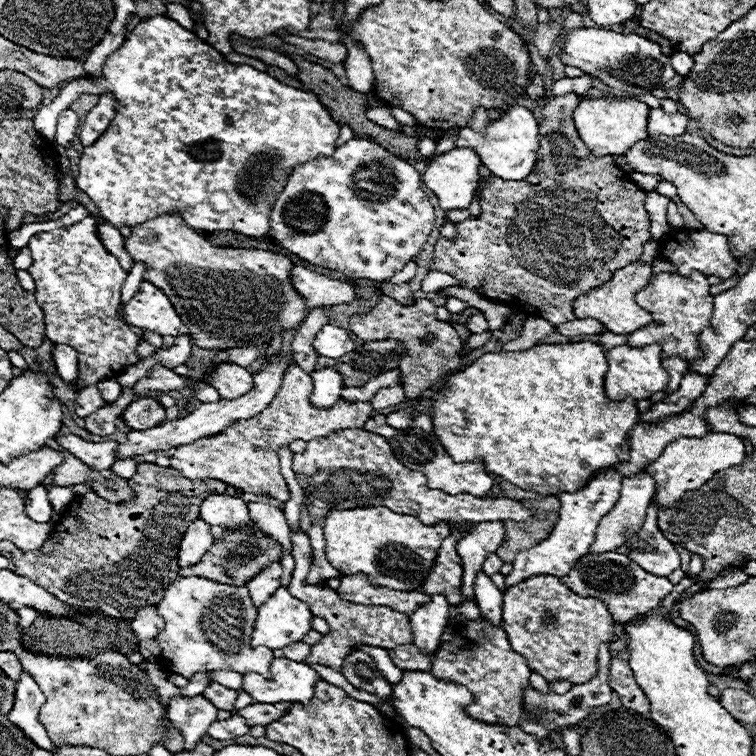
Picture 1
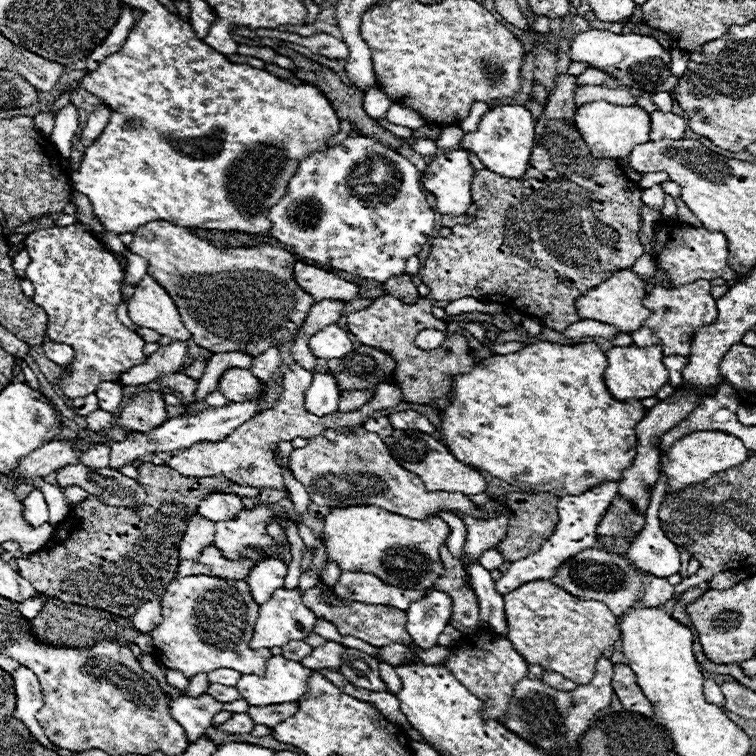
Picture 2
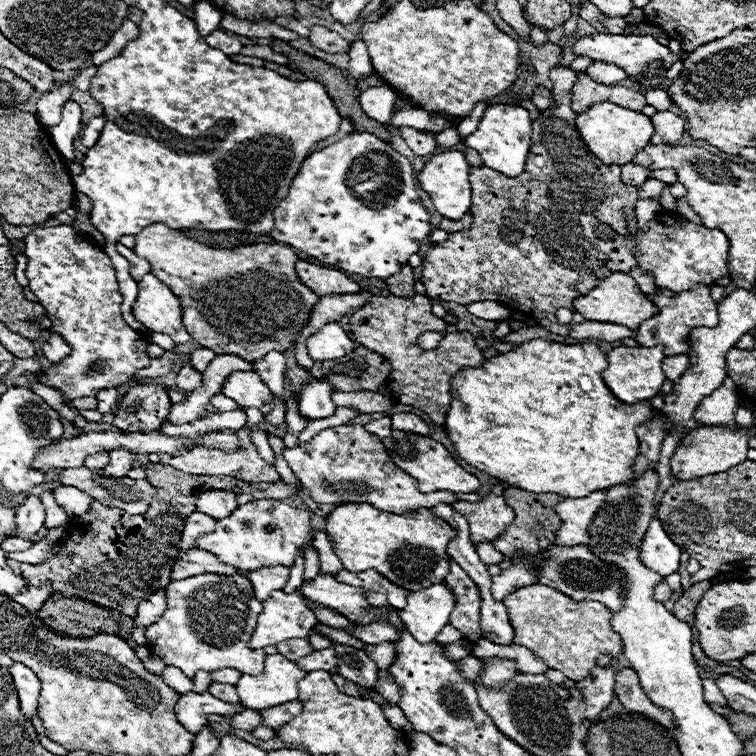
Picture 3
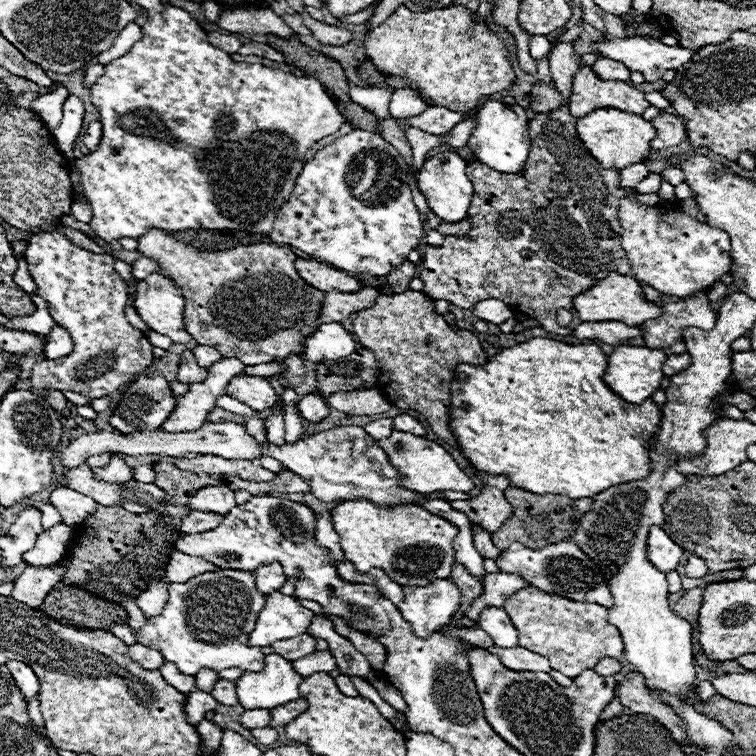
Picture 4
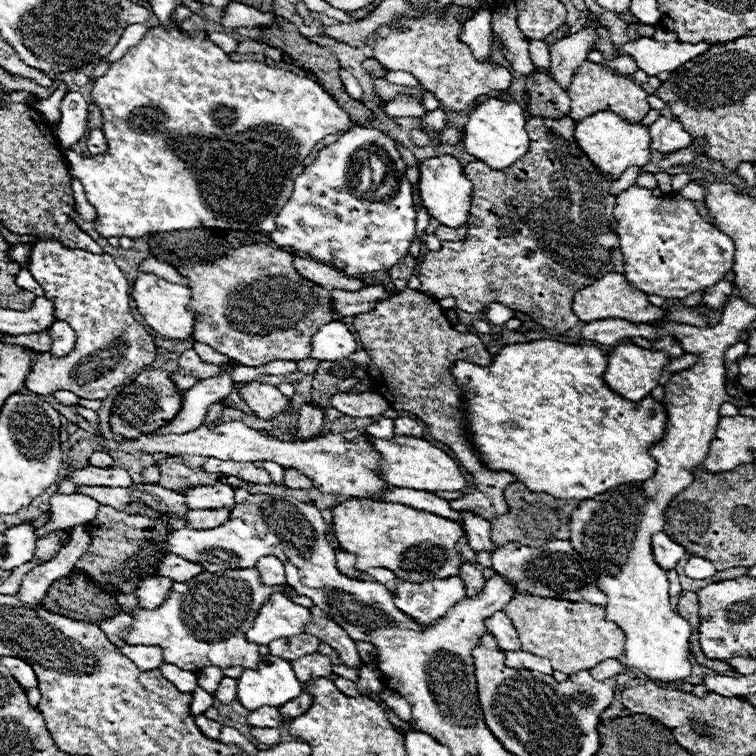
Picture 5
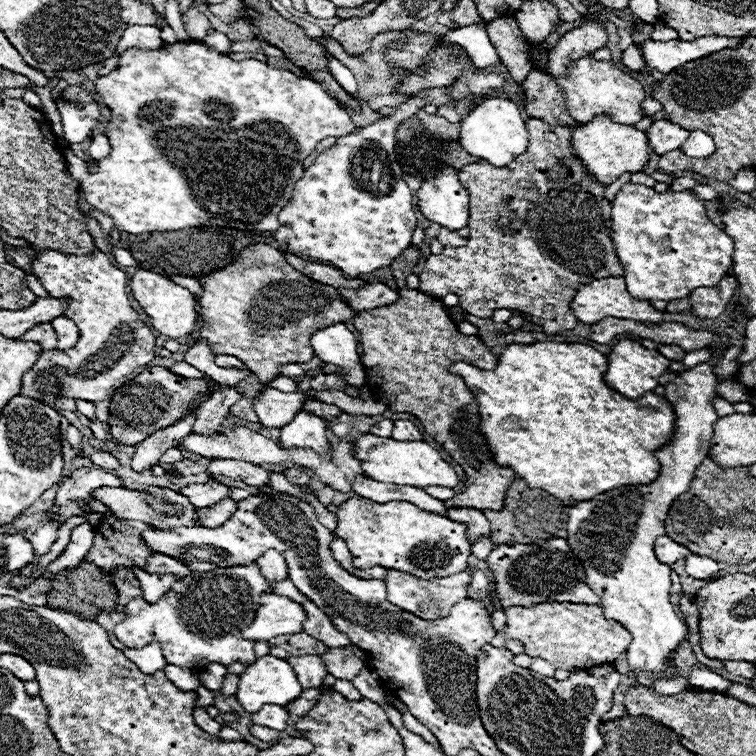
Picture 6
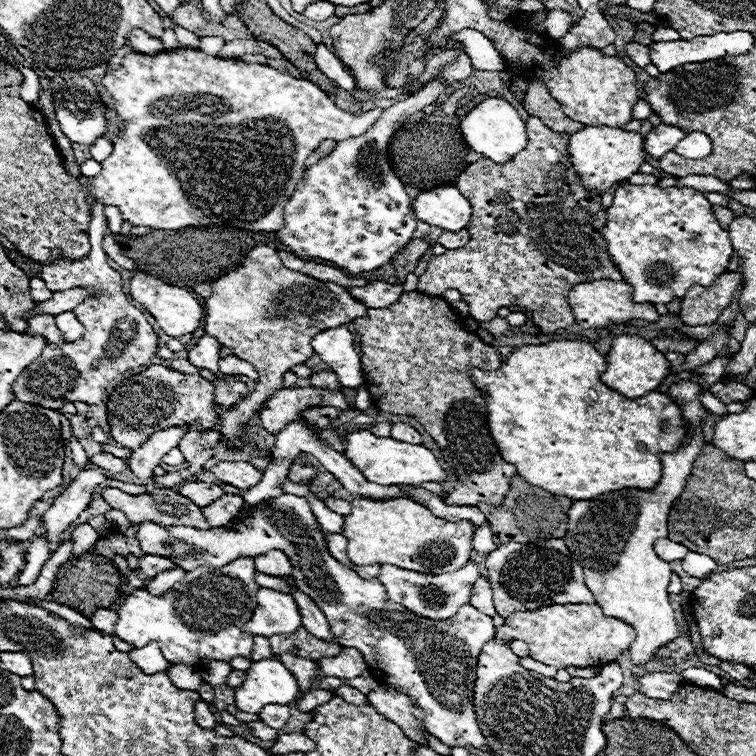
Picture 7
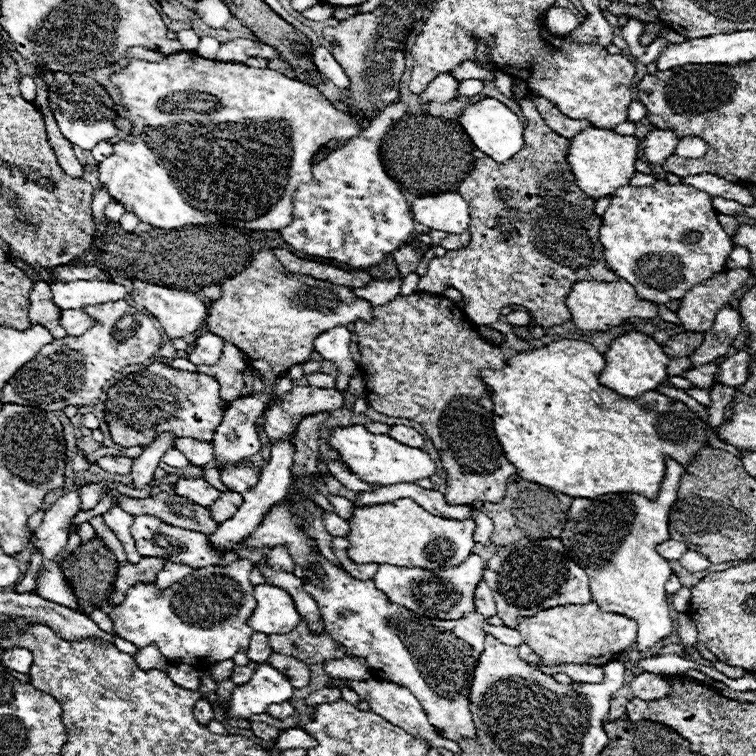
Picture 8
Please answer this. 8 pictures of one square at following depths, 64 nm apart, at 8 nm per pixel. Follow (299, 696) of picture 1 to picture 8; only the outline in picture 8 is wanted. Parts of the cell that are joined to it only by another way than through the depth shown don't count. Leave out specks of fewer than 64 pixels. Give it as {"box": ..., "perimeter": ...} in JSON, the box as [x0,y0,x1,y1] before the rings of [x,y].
{"box":[228,662,296,720],"perimeter":[[[260,662],[252,678],[246,684],[234,688],[228,714],[242,720],[252,714],[264,714],[270,704],[288,702],[294,690],[296,688],[280,670],[276,670],[268,662]]]}

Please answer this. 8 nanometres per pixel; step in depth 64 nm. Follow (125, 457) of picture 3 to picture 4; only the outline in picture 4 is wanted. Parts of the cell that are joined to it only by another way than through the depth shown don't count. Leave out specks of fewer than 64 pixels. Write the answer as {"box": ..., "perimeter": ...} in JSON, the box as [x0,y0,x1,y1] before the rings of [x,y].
{"box":[92,454,128,484],"perimeter":[[[112,454],[108,466],[94,468],[92,472],[98,480],[108,480],[108,482],[114,482],[114,484],[128,482],[128,464],[124,462],[122,454]]]}

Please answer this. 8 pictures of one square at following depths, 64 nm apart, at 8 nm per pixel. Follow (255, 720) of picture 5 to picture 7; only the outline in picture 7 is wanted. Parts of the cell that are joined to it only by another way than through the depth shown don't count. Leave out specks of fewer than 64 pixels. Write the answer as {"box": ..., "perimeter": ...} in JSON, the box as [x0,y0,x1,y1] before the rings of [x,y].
{"box":[258,704,290,728],"perimeter":[[[268,704],[268,708],[262,708],[262,712],[258,714],[260,722],[268,724],[270,728],[284,728],[288,718],[290,718],[290,708],[280,708],[280,704]]]}

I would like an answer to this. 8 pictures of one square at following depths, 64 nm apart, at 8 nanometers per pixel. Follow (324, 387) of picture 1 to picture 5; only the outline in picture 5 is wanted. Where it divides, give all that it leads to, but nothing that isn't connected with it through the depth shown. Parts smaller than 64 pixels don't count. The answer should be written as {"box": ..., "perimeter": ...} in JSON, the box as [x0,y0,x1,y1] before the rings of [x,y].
{"box":[294,402,324,438],"perimeter":[[[306,402],[302,404],[302,408],[298,410],[298,424],[296,424],[296,432],[294,436],[298,438],[316,438],[318,436],[318,430],[324,422],[324,410]]]}

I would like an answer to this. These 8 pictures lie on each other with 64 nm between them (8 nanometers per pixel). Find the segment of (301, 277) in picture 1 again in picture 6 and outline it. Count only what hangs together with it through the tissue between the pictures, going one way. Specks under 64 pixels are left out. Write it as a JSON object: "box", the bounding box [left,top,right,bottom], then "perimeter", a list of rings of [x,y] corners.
{"box":[286,254,364,290],"perimeter":[[[286,254],[286,258],[288,258],[288,264],[292,268],[296,268],[298,272],[302,272],[304,276],[308,276],[308,278],[312,278],[316,282],[322,282],[322,284],[328,284],[328,286],[334,286],[334,288],[354,288],[354,290],[364,286],[364,280],[346,278],[344,272],[340,272],[334,266],[308,262],[308,260],[302,260],[302,258],[294,256],[294,254]]]}

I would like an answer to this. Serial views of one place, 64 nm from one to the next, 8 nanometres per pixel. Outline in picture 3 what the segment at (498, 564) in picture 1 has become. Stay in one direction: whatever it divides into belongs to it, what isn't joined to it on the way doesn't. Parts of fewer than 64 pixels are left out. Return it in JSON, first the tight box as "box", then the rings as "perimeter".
{"box":[478,544,504,566],"perimeter":[[[480,544],[478,546],[478,556],[480,556],[480,562],[484,566],[490,566],[490,564],[500,564],[504,560],[504,556],[492,546],[492,544]]]}

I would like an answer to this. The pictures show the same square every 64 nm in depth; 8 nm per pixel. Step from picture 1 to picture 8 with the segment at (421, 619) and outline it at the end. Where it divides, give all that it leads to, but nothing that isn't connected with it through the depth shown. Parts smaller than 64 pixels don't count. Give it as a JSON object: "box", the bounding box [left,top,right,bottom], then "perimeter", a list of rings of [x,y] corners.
{"box":[374,554,484,620],"perimeter":[[[472,554],[464,564],[442,572],[380,564],[374,580],[376,586],[388,594],[390,602],[396,602],[426,618],[452,620],[452,618],[460,618],[464,612],[474,610],[474,590],[476,584],[482,580],[482,572],[484,572],[484,560],[478,554]]]}

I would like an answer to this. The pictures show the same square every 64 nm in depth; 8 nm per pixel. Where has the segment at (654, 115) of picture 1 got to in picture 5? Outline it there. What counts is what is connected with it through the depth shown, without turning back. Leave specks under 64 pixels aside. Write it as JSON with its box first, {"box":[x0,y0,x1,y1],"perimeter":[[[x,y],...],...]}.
{"box":[650,116,692,152],"perimeter":[[[664,116],[652,122],[650,136],[652,136],[652,148],[658,152],[674,152],[686,148],[692,140],[678,120],[664,118]]]}

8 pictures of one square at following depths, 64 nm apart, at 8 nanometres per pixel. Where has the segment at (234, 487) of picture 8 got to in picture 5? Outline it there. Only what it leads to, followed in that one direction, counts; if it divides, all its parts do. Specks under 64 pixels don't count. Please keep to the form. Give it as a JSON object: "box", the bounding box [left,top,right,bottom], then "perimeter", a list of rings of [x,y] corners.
{"box":[202,458,272,484],"perimeter":[[[206,458],[206,462],[202,464],[202,470],[214,472],[214,474],[236,476],[236,478],[242,478],[244,482],[252,482],[252,484],[270,484],[272,482],[270,474],[262,468],[262,462],[232,462],[232,460]]]}

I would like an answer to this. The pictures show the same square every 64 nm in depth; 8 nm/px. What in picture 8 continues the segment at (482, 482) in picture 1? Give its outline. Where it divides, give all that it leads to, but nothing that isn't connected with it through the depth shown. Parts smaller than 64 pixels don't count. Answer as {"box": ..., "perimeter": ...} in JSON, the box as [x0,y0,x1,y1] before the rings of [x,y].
{"box":[328,424,436,486],"perimeter":[[[358,424],[348,428],[334,428],[330,432],[328,444],[340,454],[340,460],[368,484],[392,486],[400,482],[416,482],[436,474],[436,464],[424,450],[400,444],[386,434],[372,434]]]}

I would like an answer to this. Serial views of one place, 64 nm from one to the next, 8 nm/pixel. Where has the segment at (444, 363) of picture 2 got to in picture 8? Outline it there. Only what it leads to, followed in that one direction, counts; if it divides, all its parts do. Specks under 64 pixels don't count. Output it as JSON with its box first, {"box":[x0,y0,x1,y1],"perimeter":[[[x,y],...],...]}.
{"box":[354,294,516,504],"perimeter":[[[412,294],[412,296],[398,296],[396,300],[388,302],[386,306],[378,306],[372,310],[372,316],[374,316],[374,322],[368,324],[364,320],[358,320],[354,322],[356,326],[356,336],[358,336],[358,346],[360,346],[360,372],[362,372],[362,378],[364,378],[364,384],[366,384],[366,394],[368,394],[368,402],[370,406],[380,412],[380,414],[386,414],[386,416],[398,416],[398,418],[410,418],[414,422],[418,422],[426,434],[430,436],[430,440],[434,442],[438,454],[440,454],[440,460],[442,460],[442,468],[446,472],[446,480],[448,480],[448,488],[446,488],[446,502],[448,504],[472,504],[476,500],[482,500],[482,502],[494,502],[498,504],[504,496],[506,496],[506,480],[516,474],[516,468],[514,464],[510,464],[502,452],[502,446],[494,434],[494,428],[492,428],[492,400],[488,396],[488,390],[484,386],[484,382],[480,380],[478,376],[478,370],[484,370],[484,368],[504,368],[506,366],[506,358],[502,354],[500,348],[490,342],[486,342],[472,326],[462,326],[462,324],[470,324],[468,318],[464,316],[464,312],[454,304],[450,302],[448,298],[444,296],[438,296],[438,294]]]}

